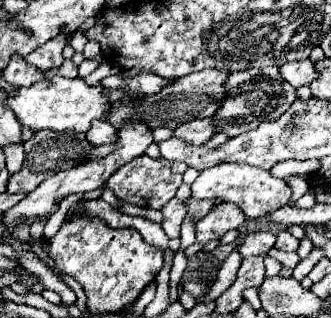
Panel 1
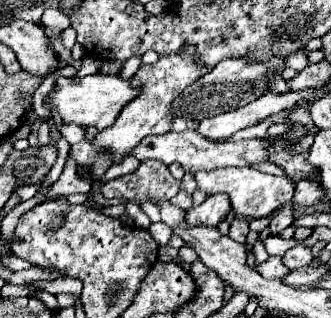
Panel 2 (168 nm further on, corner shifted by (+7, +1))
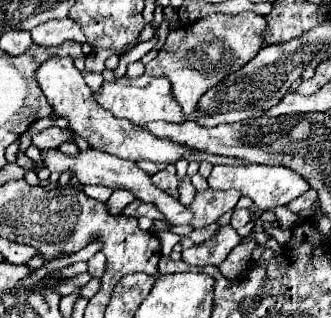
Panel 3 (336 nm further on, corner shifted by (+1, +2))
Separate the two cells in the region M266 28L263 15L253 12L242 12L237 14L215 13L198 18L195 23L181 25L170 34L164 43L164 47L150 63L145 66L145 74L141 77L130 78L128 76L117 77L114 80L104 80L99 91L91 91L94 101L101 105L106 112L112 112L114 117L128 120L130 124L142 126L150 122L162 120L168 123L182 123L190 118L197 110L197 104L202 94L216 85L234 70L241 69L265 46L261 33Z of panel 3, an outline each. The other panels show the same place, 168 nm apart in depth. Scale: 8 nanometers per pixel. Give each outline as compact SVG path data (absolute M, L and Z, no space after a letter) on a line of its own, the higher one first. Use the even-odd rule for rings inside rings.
M253 12L215 13L198 18L195 23L170 30L164 47L145 66L145 74L170 80L171 93L188 119L197 110L199 99L207 89L211 89L234 70L241 69L265 46L261 37L265 28L264 16Z
M144 74L137 78L123 76L104 80L100 90L91 91L91 96L103 110L112 112L114 117L128 120L133 125L142 126L158 120L168 123L182 123L186 120L182 108L171 93L171 82L165 77Z

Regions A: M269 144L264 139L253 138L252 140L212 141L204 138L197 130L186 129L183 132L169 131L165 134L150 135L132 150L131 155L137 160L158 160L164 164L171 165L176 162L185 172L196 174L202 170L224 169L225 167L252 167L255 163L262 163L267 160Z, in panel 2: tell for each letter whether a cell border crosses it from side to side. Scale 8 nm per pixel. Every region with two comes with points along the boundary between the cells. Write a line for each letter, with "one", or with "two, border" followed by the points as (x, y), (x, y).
A: one

